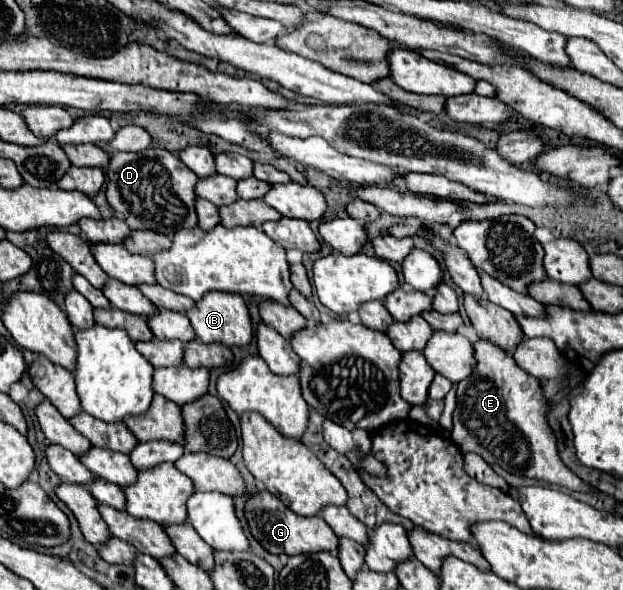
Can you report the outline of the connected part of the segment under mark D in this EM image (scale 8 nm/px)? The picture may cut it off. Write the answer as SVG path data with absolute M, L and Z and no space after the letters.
M149 147L143 149L143 153L111 153L105 173L107 201L115 215L121 217L131 229L153 229L173 237L177 229L193 229L197 225L197 195L193 187L199 177L167 149Z

